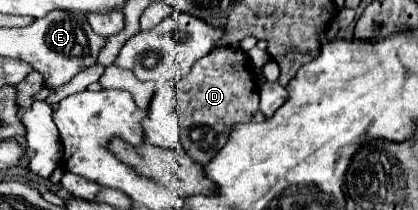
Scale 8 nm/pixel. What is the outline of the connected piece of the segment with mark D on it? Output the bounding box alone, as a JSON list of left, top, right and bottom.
[176,47,264,165]

